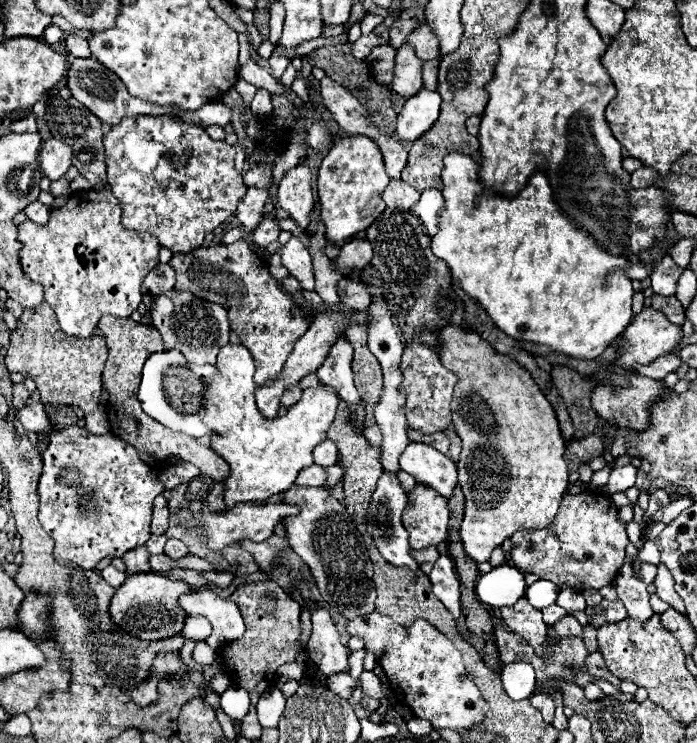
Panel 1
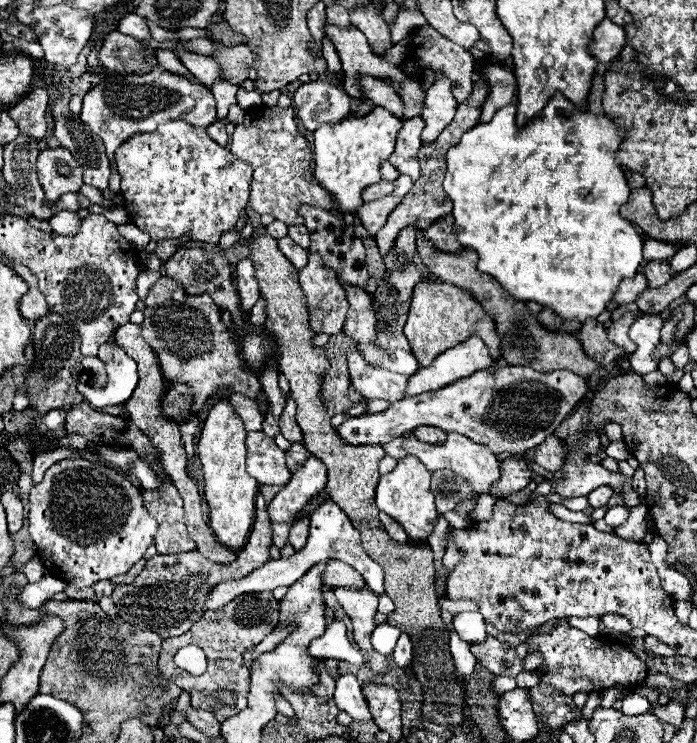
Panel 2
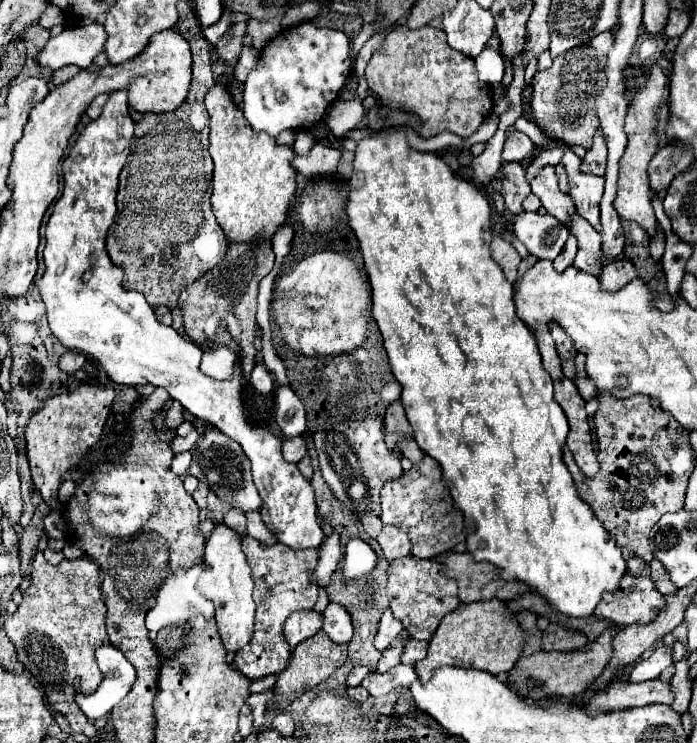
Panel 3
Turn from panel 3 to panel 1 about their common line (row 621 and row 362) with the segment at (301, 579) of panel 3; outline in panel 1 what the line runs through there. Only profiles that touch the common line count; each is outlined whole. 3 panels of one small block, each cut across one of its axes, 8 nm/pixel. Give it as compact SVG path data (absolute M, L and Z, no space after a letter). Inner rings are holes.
M238 240L234 244L198 248L186 254L178 252L168 264L176 270L174 290L192 292L226 308L230 328L240 336L242 346L250 350L256 362L254 382L260 386L278 380L288 354L296 340L308 330L312 316L292 302L292 298L270 276L266 264L252 252L250 244L246 240Z

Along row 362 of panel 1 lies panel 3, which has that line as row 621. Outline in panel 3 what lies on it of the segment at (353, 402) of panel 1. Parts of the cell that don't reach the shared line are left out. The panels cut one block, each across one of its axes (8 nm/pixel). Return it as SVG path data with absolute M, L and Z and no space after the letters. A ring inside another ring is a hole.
M330 602L326 606L326 610L322 612L322 616L324 616L322 630L330 636L332 642L336 642L336 644L350 642L350 638L352 638L352 620L350 620L350 614L346 612L344 606Z

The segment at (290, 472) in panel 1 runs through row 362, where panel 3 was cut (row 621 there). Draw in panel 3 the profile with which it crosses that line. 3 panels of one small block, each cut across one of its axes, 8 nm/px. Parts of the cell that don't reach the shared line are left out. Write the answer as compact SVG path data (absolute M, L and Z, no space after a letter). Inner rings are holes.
M216 524L212 534L206 540L204 554L204 576L198 578L198 592L214 602L216 624L222 638L222 644L228 652L238 652L252 640L254 632L254 600L252 600L252 570L246 562L246 556L240 548L240 536L226 524Z

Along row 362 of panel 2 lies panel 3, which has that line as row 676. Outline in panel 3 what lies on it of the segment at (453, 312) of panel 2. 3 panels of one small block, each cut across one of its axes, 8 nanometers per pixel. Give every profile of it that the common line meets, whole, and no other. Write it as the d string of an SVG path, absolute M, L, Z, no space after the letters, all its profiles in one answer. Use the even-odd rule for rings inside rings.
M492 598L492 602L480 600L480 602L460 604L456 610L448 612L448 616L442 618L440 628L434 632L428 644L426 658L416 664L416 672L422 682L426 682L432 676L432 670L440 666L476 668L492 676L506 674L518 662L524 644L526 644L526 632L518 624L514 612L508 610L506 602Z

